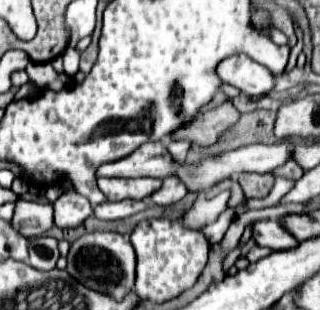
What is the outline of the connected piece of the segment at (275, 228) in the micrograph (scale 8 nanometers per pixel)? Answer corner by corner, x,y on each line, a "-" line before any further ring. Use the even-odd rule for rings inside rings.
261,220
253,224
253,238
259,246
267,246
271,250
289,250
299,246
297,238
293,238
293,234
281,226
281,222
277,220

